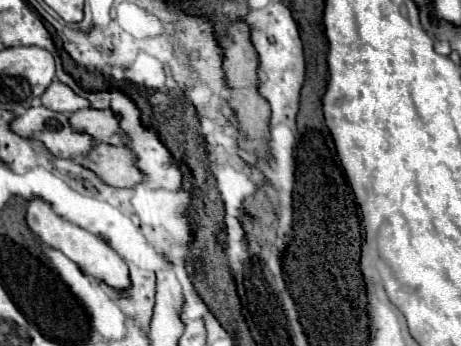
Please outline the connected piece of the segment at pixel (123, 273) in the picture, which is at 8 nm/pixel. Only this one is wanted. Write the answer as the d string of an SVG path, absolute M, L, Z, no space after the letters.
M31 200L27 206L27 224L29 228L39 236L39 240L55 250L59 250L61 254L65 254L71 262L75 262L79 266L79 270L87 276L91 276L95 282L103 282L109 288L117 290L117 292L127 292L131 288L131 278L129 278L129 268L125 264L125 260L111 248L107 246L101 238L85 232L83 228L67 222L65 218L61 218L59 214L55 214L51 210L49 204L45 204L43 200Z

